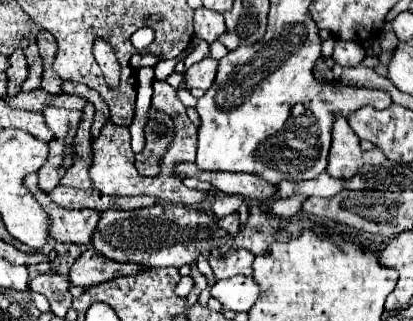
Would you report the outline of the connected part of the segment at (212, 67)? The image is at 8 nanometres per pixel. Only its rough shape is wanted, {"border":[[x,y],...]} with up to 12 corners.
{"border":[[206,57],[186,71],[190,87],[206,91],[214,83],[218,61]]}

